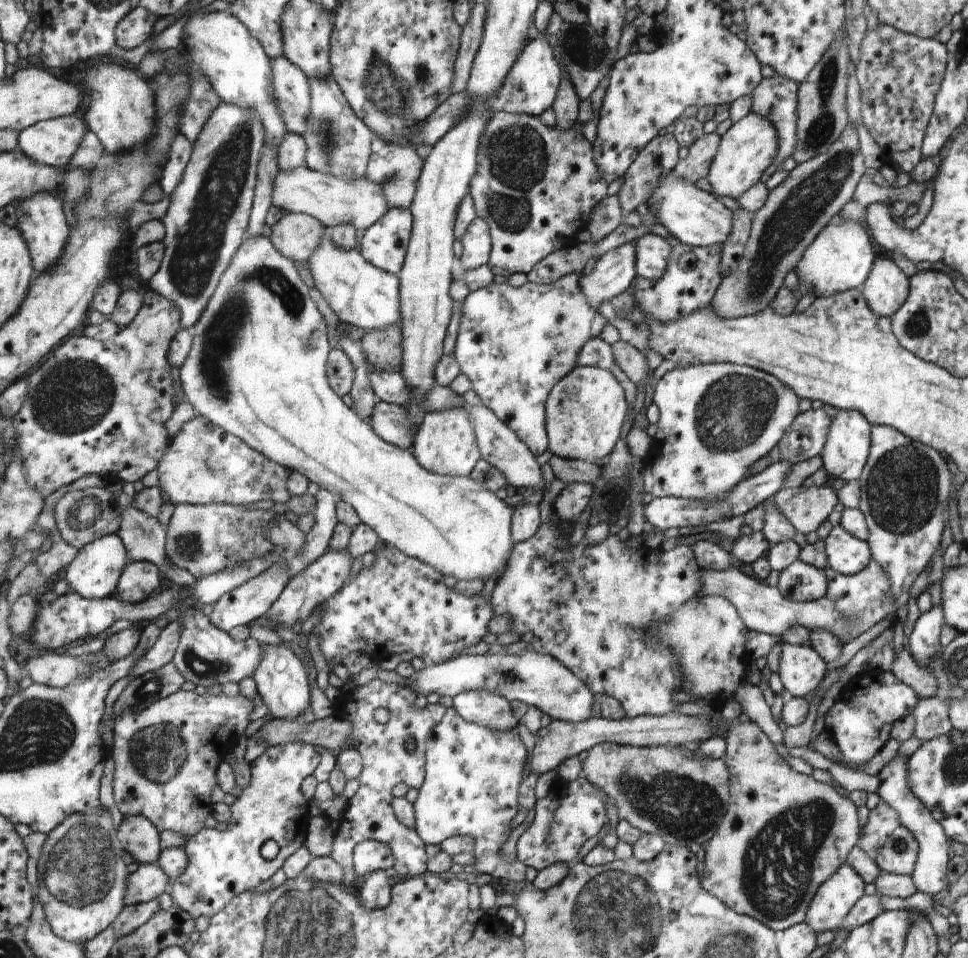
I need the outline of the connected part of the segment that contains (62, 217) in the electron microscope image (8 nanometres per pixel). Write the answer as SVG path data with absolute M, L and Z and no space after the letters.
M42 192L36 194L34 198L17 202L18 228L25 234L26 242L29 242L30 254L33 254L34 268L36 274L44 274L44 272L52 272L54 264L60 260L62 252L68 246L70 240L70 222L68 222L68 214L64 210L64 202L60 197L50 194L50 192Z

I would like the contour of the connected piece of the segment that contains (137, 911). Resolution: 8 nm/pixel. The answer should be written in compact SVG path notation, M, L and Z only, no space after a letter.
M157 899L144 904L128 904L118 920L114 922L112 928L118 934L118 938L130 936L130 934L134 934L136 930L142 928L144 924L150 922L160 910L162 910L162 902Z

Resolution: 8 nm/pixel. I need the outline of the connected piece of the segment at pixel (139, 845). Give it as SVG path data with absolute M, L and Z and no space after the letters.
M125 816L120 825L119 842L140 865L160 863L163 851L161 830L146 816Z

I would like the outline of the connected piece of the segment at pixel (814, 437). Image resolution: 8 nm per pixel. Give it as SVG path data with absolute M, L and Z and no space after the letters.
M824 408L810 409L798 414L797 420L790 425L790 434L781 438L780 460L791 465L824 452L833 418L826 414Z

